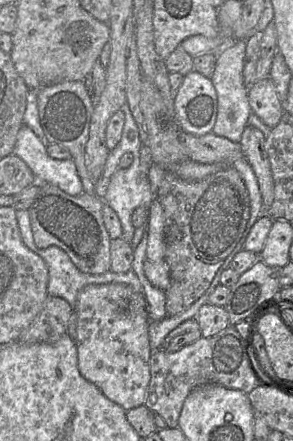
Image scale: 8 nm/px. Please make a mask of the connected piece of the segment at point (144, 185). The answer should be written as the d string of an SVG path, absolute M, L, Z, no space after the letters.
M140 158L134 159L128 168L118 168L114 172L103 197L119 217L121 238L129 244L136 230L131 221L133 211L138 207L149 209L154 200L148 174L141 171Z

